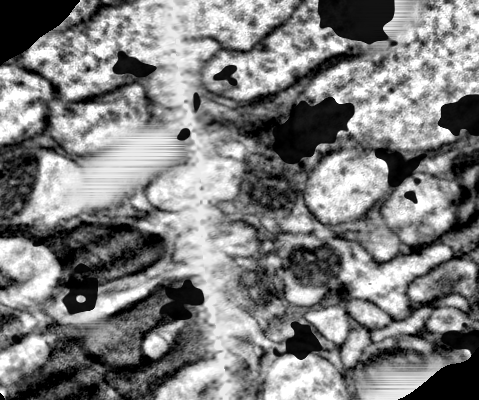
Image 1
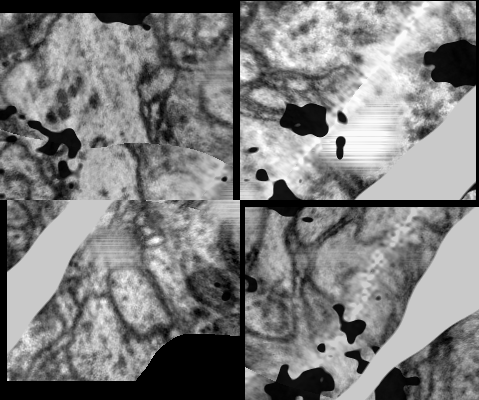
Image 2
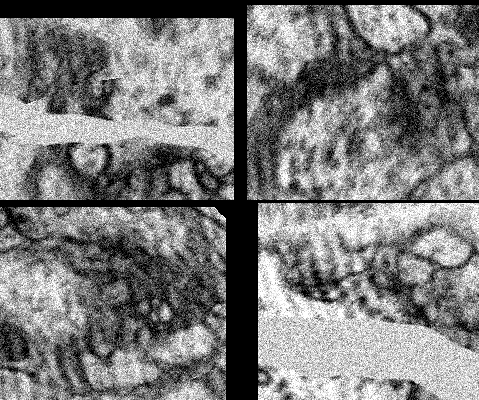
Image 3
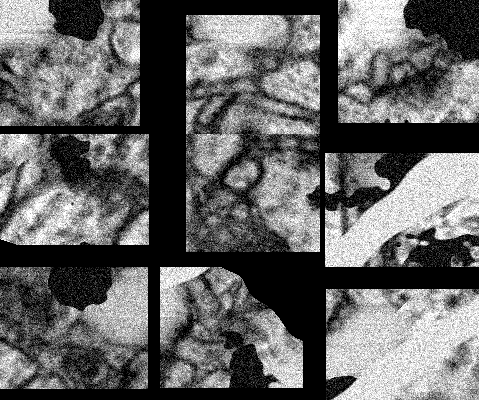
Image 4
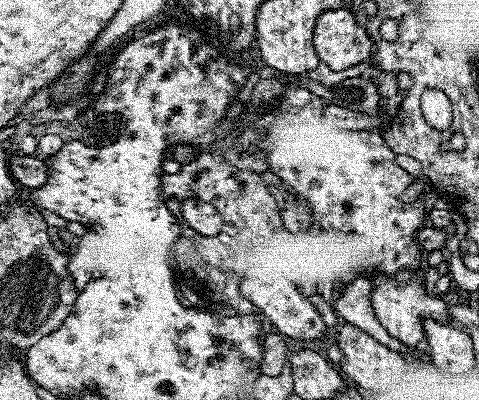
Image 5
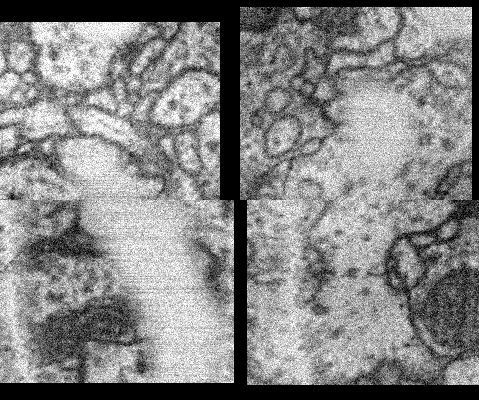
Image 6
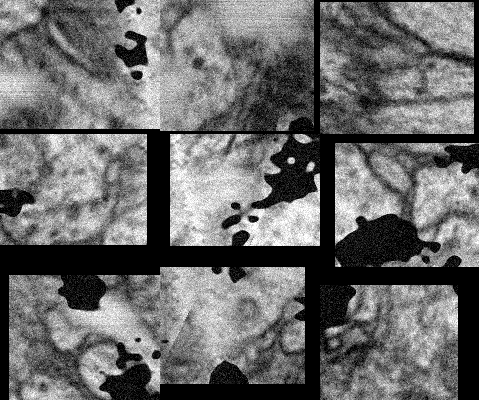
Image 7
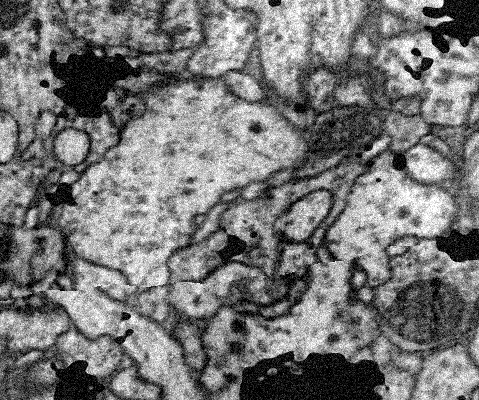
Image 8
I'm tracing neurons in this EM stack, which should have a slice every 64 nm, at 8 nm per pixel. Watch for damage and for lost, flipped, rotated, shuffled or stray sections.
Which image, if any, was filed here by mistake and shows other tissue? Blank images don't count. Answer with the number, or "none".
1

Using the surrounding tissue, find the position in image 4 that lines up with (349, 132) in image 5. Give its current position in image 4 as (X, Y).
(102, 333)

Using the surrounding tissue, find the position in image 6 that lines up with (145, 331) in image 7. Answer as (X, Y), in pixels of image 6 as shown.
(129, 122)

